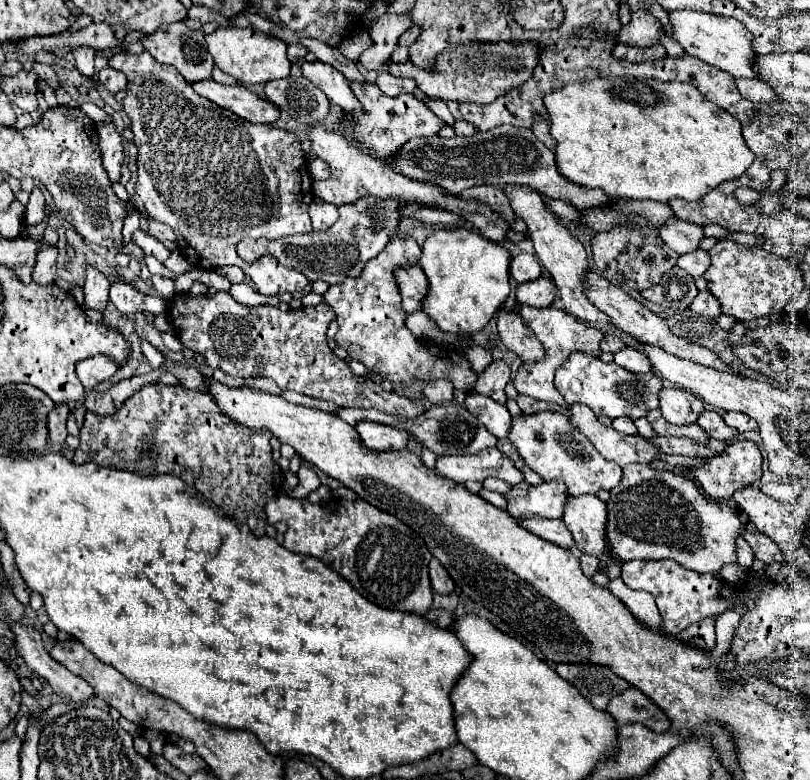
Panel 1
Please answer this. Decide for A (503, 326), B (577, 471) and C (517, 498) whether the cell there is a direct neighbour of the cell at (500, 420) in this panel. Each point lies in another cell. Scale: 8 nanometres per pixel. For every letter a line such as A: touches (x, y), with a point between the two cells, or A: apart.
A: apart
B: touches (510, 427)
C: apart

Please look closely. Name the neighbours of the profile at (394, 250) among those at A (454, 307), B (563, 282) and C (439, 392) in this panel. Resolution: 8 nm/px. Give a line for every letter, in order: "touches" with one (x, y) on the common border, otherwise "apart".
A: touches (420, 254)
B: apart
C: touches (444, 378)

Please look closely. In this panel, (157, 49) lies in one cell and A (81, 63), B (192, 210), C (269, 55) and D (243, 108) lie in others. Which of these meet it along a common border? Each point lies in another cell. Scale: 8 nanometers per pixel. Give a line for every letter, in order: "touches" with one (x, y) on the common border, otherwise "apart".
A: apart
B: touches (168, 64)
C: touches (208, 50)
D: touches (200, 81)

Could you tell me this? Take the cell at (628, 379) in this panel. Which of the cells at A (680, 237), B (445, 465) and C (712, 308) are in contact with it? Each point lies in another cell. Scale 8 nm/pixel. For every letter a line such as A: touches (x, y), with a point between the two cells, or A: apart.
A: apart
B: apart
C: apart

